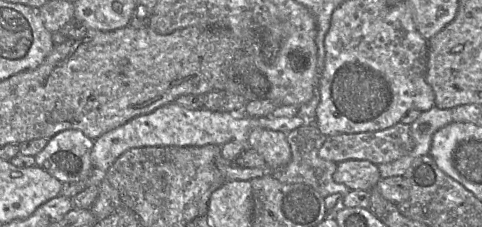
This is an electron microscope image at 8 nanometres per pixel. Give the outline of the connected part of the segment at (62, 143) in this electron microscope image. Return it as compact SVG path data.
M79 130L62 131L35 156L36 166L62 183L83 181L93 171L93 144L94 140Z

